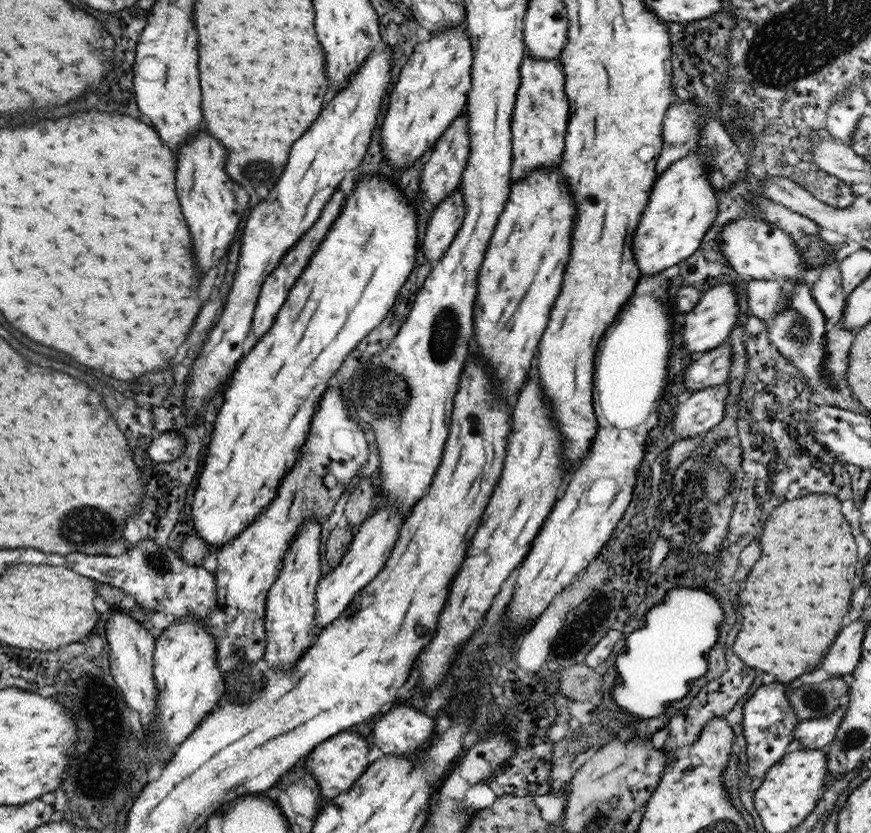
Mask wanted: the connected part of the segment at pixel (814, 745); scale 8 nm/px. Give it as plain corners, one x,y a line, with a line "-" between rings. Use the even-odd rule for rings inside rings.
846,699
832,714
817,719
801,720
794,729
792,741
800,741
804,749
826,749
828,744
835,739
848,707
849,700

